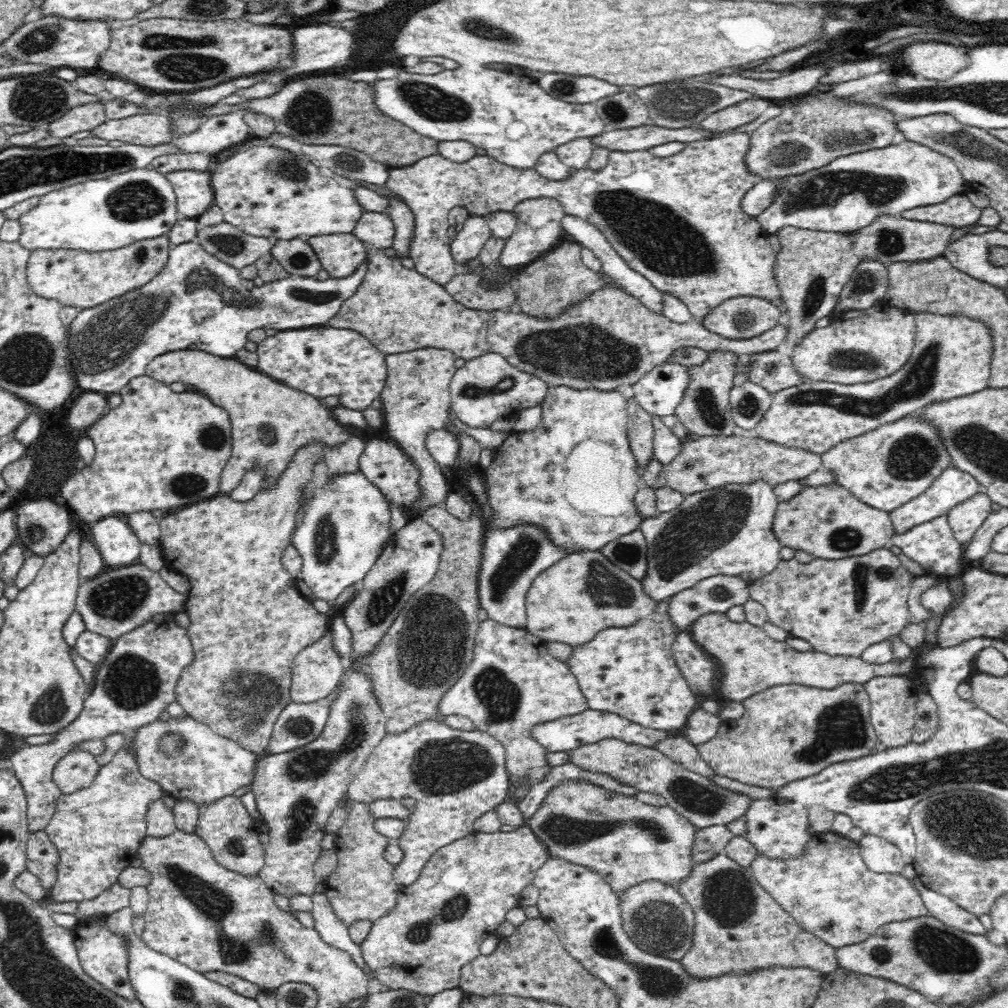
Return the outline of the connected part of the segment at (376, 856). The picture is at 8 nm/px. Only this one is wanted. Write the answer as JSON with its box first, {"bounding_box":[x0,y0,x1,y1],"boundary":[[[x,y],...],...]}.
{"bounding_box":[323,798,401,928],"boundary":[[[347,798],[346,802],[346,820],[336,832],[334,849],[338,855],[338,866],[336,870],[324,881],[323,890],[330,899],[334,915],[344,923],[348,928],[352,923],[359,920],[370,920],[374,922],[383,916],[394,912],[398,904],[398,895],[401,891],[399,885],[393,877],[393,865],[391,865],[384,856],[387,846],[395,843],[387,836],[380,834],[375,829],[375,820],[377,817],[371,811],[370,802],[358,802]]]}

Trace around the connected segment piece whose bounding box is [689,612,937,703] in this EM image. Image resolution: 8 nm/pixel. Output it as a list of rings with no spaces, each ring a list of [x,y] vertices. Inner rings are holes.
[[[710,612],[703,614],[689,627],[694,641],[712,654],[721,666],[721,676],[717,689],[720,695],[730,701],[743,703],[746,698],[754,697],[764,690],[780,685],[802,685],[833,690],[846,683],[868,682],[878,676],[904,675],[916,671],[916,664],[922,653],[932,652],[937,644],[928,641],[913,648],[909,658],[892,660],[887,664],[874,665],[862,658],[838,658],[820,652],[800,652],[791,648],[785,641],[772,640],[762,627],[751,625],[748,621],[732,622],[727,613]]]

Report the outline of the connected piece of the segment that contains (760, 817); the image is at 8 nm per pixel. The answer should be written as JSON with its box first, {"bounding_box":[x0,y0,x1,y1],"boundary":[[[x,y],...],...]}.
{"bounding_box":[744,799,817,859],"boundary":[[[784,799],[753,800],[744,818],[747,828],[745,837],[760,855],[770,859],[793,859],[805,855],[809,842],[817,834],[811,828],[808,809]]]}

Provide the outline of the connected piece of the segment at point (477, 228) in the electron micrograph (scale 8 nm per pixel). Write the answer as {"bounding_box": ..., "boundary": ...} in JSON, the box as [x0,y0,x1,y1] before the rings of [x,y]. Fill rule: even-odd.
{"bounding_box":[451,215,493,264],"boundary":[[[470,215],[463,224],[464,228],[451,241],[452,256],[457,264],[476,258],[486,241],[493,236],[486,223],[486,217]]]}

